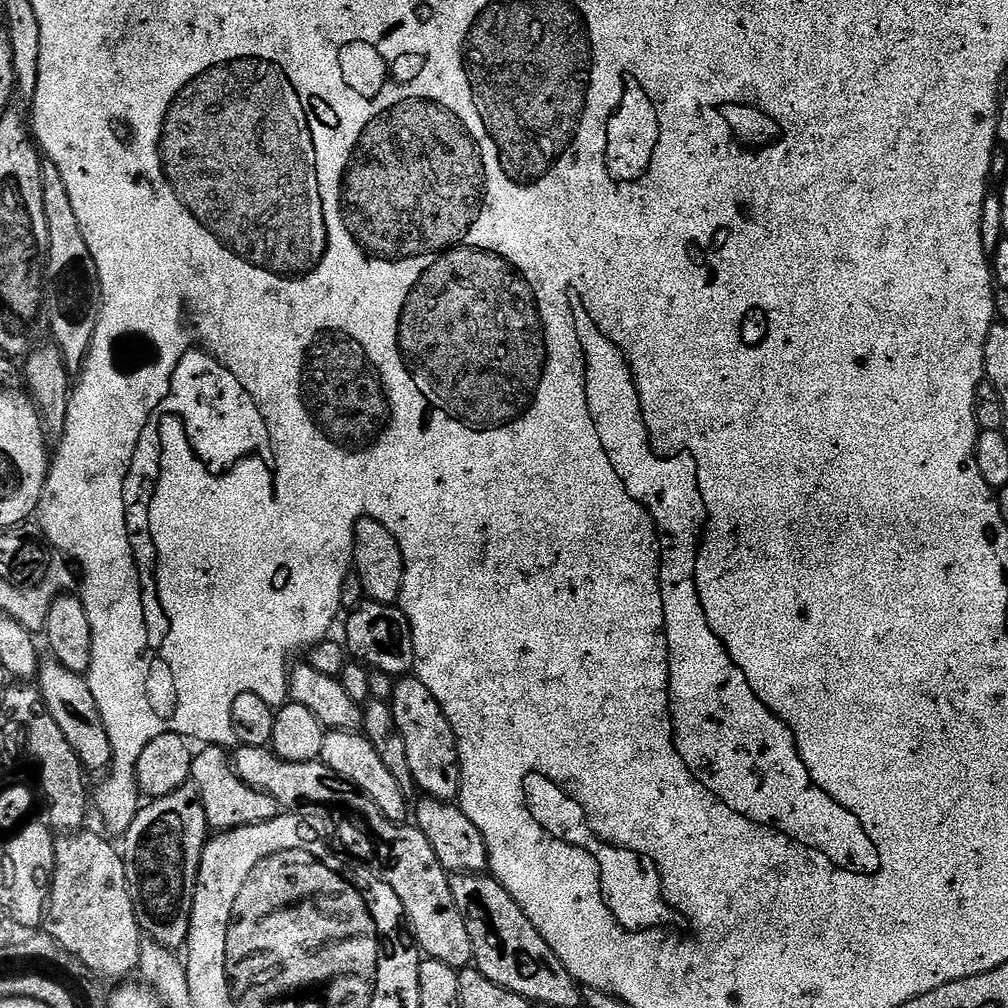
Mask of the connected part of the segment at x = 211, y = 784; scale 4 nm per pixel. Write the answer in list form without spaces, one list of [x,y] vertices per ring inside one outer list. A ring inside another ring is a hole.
[[[215,746],[201,747],[192,757],[191,783],[196,785],[206,810],[209,829],[228,832],[231,828],[241,828],[251,824],[265,824],[281,815],[280,803],[270,794],[256,792],[237,774],[232,767],[229,753]]]

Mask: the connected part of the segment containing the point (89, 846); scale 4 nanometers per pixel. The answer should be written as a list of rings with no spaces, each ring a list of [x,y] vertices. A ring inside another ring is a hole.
[[[88,831],[64,834],[56,840],[56,868],[52,872],[52,886],[42,928],[100,978],[120,982],[131,977],[128,975],[131,972],[133,975],[138,969],[138,950],[142,939],[140,923],[136,921],[136,911],[126,882],[123,855],[118,851],[117,845],[115,848],[98,833]]]

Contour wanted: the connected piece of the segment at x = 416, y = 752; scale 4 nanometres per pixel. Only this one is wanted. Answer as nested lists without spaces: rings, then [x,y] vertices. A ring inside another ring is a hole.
[[[412,674],[397,679],[390,703],[394,722],[398,722],[398,734],[406,742],[406,758],[417,789],[434,800],[455,801],[460,795],[460,755],[454,730],[446,714],[442,714],[442,706],[438,706],[434,694]]]

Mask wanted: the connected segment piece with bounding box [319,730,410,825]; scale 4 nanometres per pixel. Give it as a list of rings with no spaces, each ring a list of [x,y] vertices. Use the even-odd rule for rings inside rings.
[[[325,731],[319,761],[330,766],[330,770],[334,770],[334,774],[338,774],[343,780],[350,781],[359,792],[365,792],[374,802],[374,806],[378,806],[378,810],[382,810],[382,814],[390,818],[390,822],[401,825],[409,819],[409,797],[402,794],[402,786],[398,786],[398,778],[394,778],[394,774],[386,770],[382,758],[378,758],[378,754],[374,751],[374,746],[370,746],[370,742],[359,731]]]

